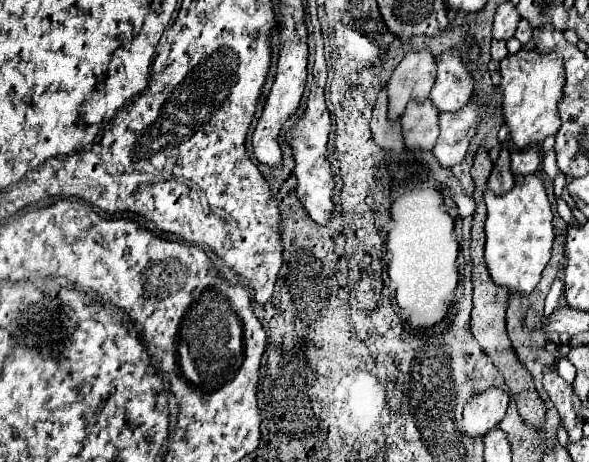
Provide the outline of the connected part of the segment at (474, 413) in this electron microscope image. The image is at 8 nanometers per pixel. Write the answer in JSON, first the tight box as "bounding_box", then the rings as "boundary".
{"bounding_box":[464,387,508,437],"boundary":[[[488,387],[468,399],[464,405],[464,431],[470,437],[486,435],[488,429],[500,425],[508,407],[508,395],[498,387]]]}

